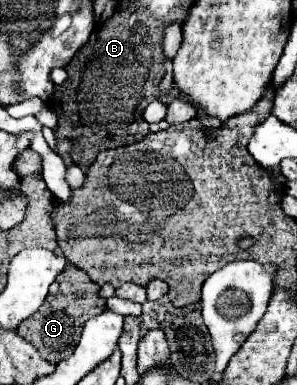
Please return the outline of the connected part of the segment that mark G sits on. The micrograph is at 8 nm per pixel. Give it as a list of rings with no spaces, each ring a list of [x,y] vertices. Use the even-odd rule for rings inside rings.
[[[66,264],[64,272],[58,274],[56,282],[60,284],[60,292],[48,296],[46,302],[40,306],[40,310],[32,314],[28,320],[24,320],[24,324],[20,324],[18,328],[18,334],[26,342],[30,342],[40,352],[40,356],[50,364],[58,364],[60,360],[68,358],[80,340],[84,322],[106,310],[106,300],[98,296],[100,288],[92,284],[92,280],[88,280],[88,274],[84,274],[80,268]],[[78,292],[82,292],[82,296],[78,296]]]

